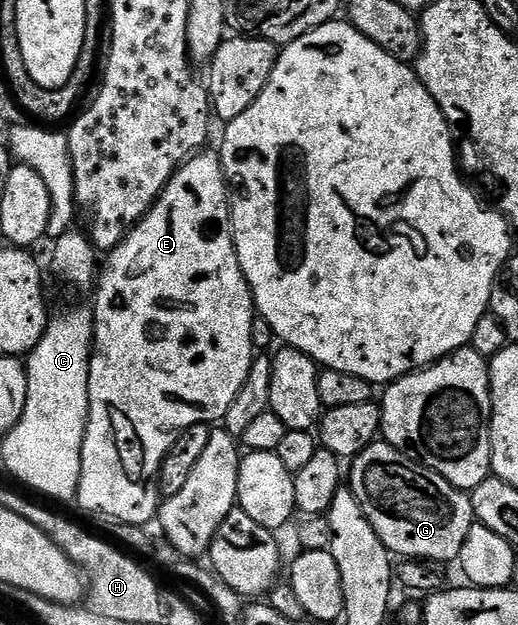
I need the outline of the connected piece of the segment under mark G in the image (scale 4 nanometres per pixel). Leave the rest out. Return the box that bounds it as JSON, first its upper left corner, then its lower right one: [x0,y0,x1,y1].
[347,443,475,563]

